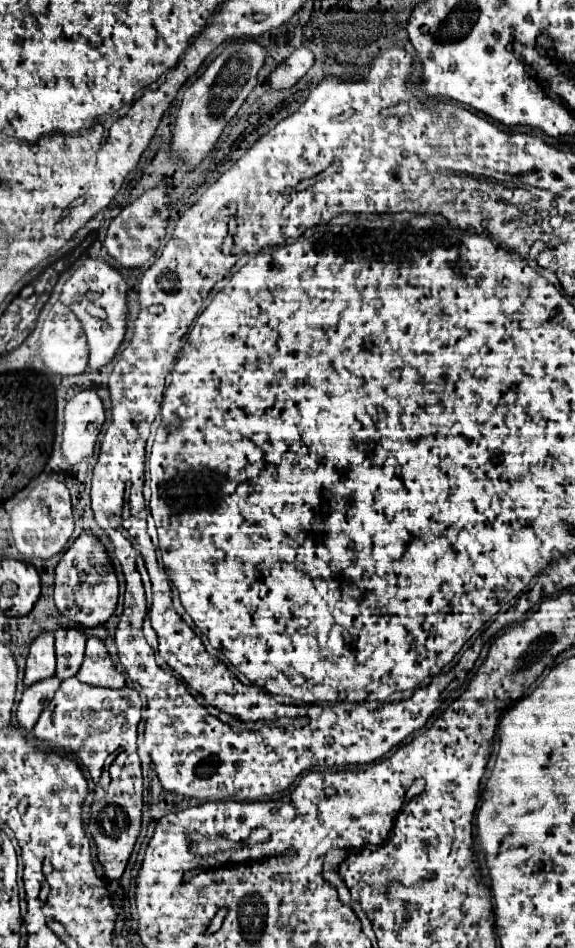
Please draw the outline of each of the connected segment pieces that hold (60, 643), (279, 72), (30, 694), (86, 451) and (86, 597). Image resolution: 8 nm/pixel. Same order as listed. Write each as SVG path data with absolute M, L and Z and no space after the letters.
M59 628L55 632L55 652L57 652L57 672L59 680L67 680L77 674L83 662L87 636L81 630Z
M295 50L289 58L285 58L281 62L281 66L277 70L271 72L269 76L269 84L271 88L275 90L281 90L281 88L291 88L297 80L301 80L307 70L313 66L313 52L311 50Z
M53 676L49 680L41 680L33 686L29 686L25 692L23 692L23 698L19 702L19 708L17 708L17 722L23 730L31 730L39 718L39 714L43 712L45 704L49 704L49 700L53 698L55 690L59 688L59 680Z
M93 390L77 392L65 406L61 452L69 466L93 456L97 436L105 422L101 398Z
M83 532L61 556L55 568L55 606L61 616L75 628L103 626L117 606L117 576L107 558L103 544L89 532Z

